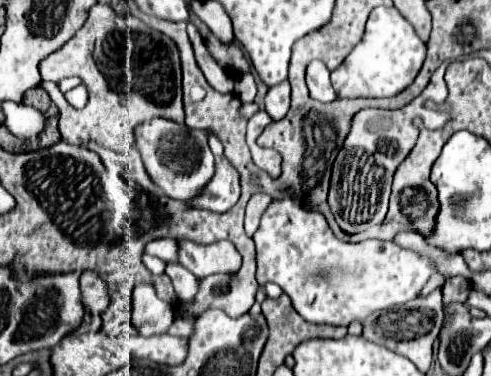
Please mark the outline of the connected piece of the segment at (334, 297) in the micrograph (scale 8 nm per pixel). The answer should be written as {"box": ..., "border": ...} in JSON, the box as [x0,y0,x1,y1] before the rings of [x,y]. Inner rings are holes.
{"box":[254,199,438,327],"border":[[[292,199],[270,203],[266,213],[262,215],[258,231],[254,233],[254,243],[256,243],[256,261],[258,261],[256,279],[260,281],[260,285],[270,281],[280,285],[282,291],[292,299],[294,309],[308,323],[330,323],[330,325],[348,327],[356,319],[364,321],[374,311],[390,309],[394,305],[404,305],[412,299],[418,299],[428,279],[438,273],[438,267],[430,257],[400,247],[394,241],[368,239],[362,243],[344,243],[336,239],[324,215],[306,211]]]}

